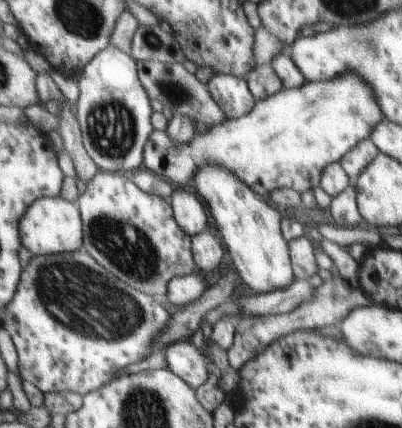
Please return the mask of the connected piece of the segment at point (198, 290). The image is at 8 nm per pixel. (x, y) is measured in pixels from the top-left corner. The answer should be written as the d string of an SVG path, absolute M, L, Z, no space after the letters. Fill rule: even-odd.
M194 273L172 278L163 300L170 301L172 305L186 305L202 299L202 295L208 291L206 278L200 273Z

